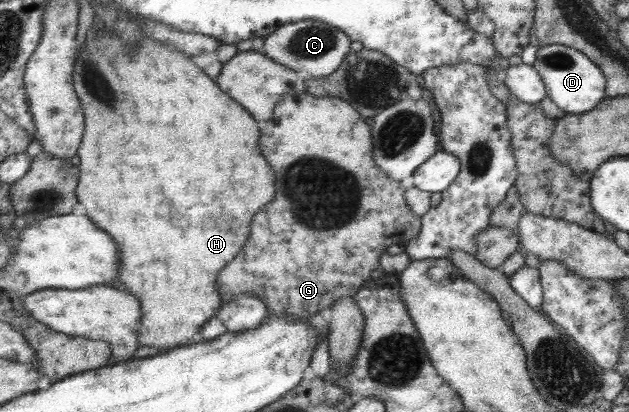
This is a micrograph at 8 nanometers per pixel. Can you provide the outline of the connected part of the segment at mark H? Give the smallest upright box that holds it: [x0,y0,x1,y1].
[74,29,277,350]

